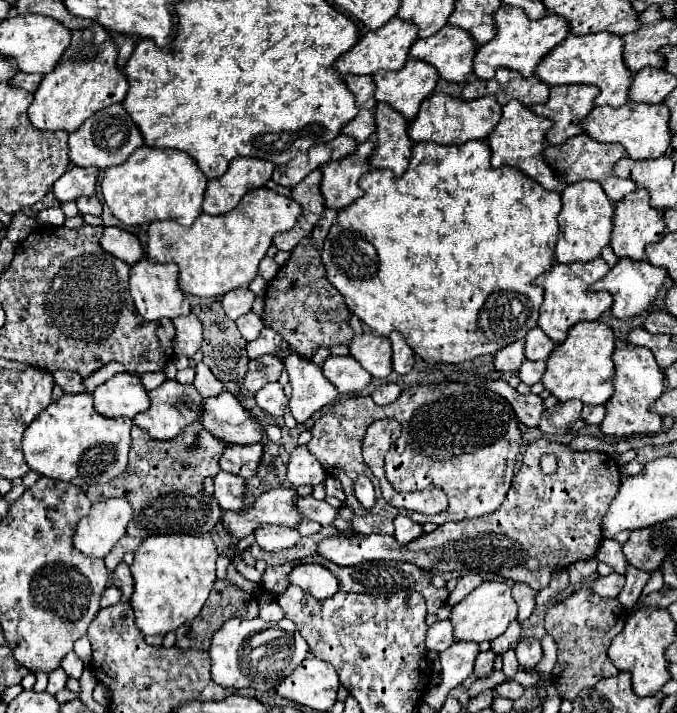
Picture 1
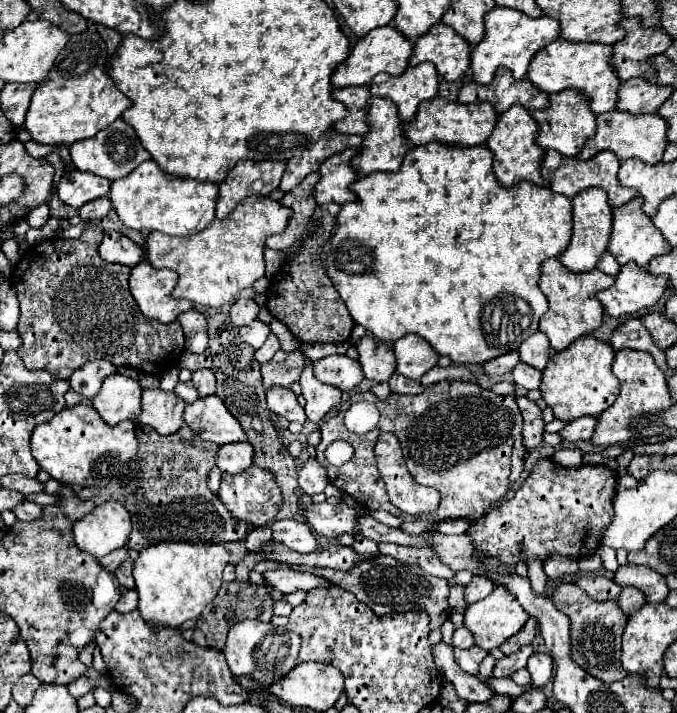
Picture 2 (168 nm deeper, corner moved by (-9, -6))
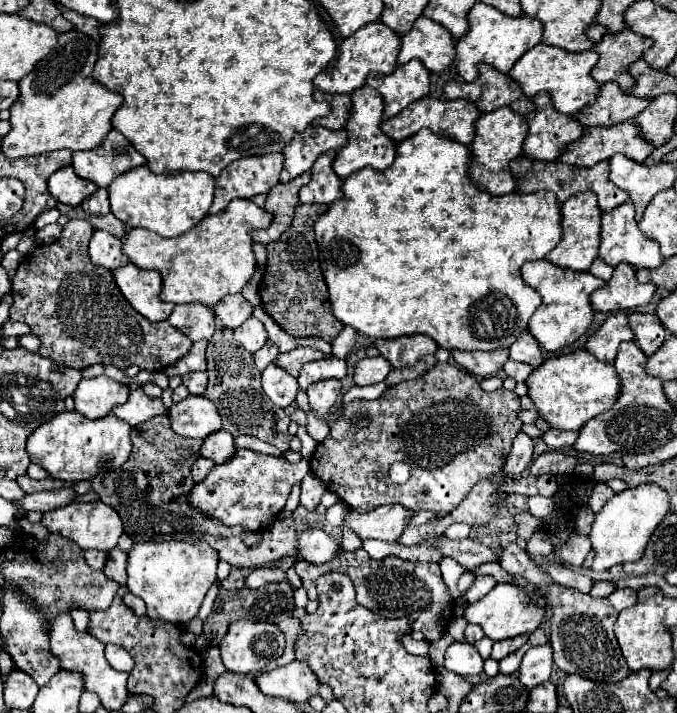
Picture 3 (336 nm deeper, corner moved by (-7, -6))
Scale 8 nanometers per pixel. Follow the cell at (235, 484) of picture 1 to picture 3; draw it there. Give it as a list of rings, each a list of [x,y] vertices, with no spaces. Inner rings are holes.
[[[237,448],[237,454],[227,464],[213,466],[207,478],[201,484],[195,484],[189,494],[189,502],[193,502],[193,506],[197,506],[205,514],[219,518],[227,526],[237,524],[245,530],[263,532],[275,522],[275,518],[283,510],[291,488],[307,474],[307,462],[307,458],[301,458],[301,462],[291,464],[277,456]]]

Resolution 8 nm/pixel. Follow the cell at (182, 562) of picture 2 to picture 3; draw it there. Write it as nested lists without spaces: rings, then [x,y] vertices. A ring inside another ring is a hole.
[[[201,540],[197,544],[189,544],[189,542],[137,542],[137,544],[133,544],[133,548],[129,552],[129,560],[127,560],[127,574],[129,574],[127,588],[131,594],[143,598],[143,602],[147,604],[149,618],[167,620],[173,624],[185,624],[187,620],[197,616],[197,610],[199,610],[205,594],[209,592],[209,588],[217,580],[217,576],[215,576],[217,562],[219,562],[217,550],[211,548],[205,540]]]

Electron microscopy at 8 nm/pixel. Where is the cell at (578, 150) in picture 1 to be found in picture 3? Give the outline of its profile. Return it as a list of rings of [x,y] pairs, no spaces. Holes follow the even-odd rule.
[[[519,156],[511,162],[511,170],[515,174],[515,178],[521,180],[519,190],[521,192],[539,192],[539,190],[551,190],[557,194],[557,202],[563,204],[567,198],[585,192],[585,190],[593,190],[599,198],[599,206],[603,212],[609,212],[617,206],[621,206],[623,202],[629,200],[629,194],[617,186],[613,186],[613,182],[609,180],[609,162],[603,160],[599,164],[595,164],[593,168],[577,168],[577,166],[569,166],[563,164],[559,160],[555,162],[541,162],[541,160],[529,160],[527,156]]]

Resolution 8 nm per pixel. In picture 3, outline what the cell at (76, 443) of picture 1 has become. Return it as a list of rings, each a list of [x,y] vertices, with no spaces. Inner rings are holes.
[[[61,412],[49,422],[41,424],[29,438],[27,438],[27,452],[31,456],[31,462],[39,464],[49,472],[51,478],[63,480],[63,482],[79,482],[79,480],[91,480],[97,474],[103,474],[107,470],[119,468],[123,462],[127,462],[131,454],[131,426],[113,414],[89,420],[79,412]]]

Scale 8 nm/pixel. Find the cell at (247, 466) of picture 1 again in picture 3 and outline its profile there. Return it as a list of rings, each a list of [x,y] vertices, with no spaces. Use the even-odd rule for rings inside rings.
[[[219,430],[217,434],[211,434],[209,438],[203,440],[201,456],[213,460],[215,464],[225,464],[225,462],[229,462],[229,458],[233,458],[235,450],[237,448],[235,448],[233,436],[225,430]]]

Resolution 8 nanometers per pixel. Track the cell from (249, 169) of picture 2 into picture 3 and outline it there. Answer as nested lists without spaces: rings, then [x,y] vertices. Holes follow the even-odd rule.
[[[283,154],[251,156],[231,162],[215,180],[215,200],[209,214],[225,210],[233,198],[253,198],[257,194],[267,194],[275,184],[279,184],[281,170]]]

